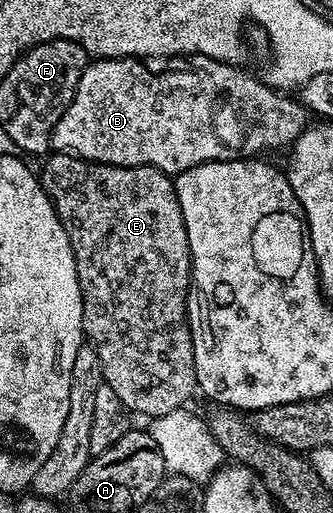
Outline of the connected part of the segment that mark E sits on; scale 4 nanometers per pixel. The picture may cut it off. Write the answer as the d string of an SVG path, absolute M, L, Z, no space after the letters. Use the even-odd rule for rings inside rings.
M71 153L49 154L43 163L38 178L56 206L72 246L82 297L84 334L102 361L104 382L118 393L118 399L129 412L155 417L181 410L198 388L192 344L194 327L188 324L192 254L173 176L157 167L116 167L113 163L93 163Z

